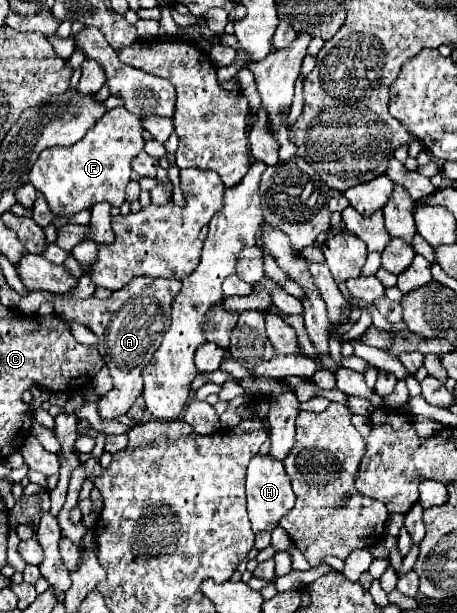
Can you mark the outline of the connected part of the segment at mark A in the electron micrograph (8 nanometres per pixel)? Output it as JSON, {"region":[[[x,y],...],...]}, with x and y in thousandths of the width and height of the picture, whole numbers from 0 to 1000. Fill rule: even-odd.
{"region":[[[304,450],[269,467],[269,473],[252,473],[234,489],[212,489],[204,483],[173,493],[116,489],[120,512],[195,532],[217,551],[217,577],[239,597],[252,626],[247,636],[239,636],[217,653],[217,679],[225,685],[256,685],[260,679],[278,675],[295,649],[309,643],[309,604],[348,568],[352,538],[374,529],[374,493],[392,473],[396,457]]]}

